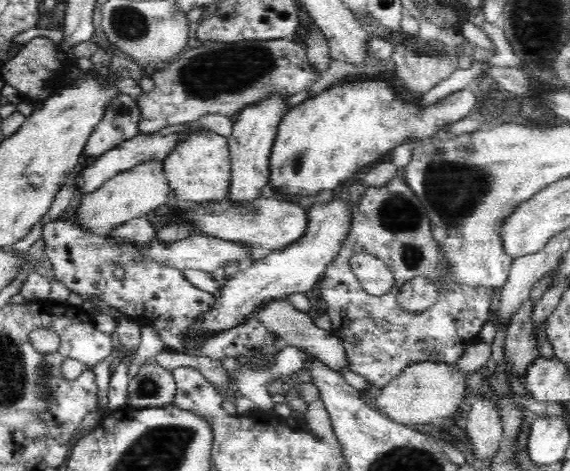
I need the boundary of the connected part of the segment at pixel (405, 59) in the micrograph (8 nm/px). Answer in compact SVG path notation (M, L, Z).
M399 43L392 55L396 63L395 77L397 81L413 95L423 95L429 89L451 77L455 69L459 69L459 59L453 54L444 56L428 56L417 53L411 46Z

